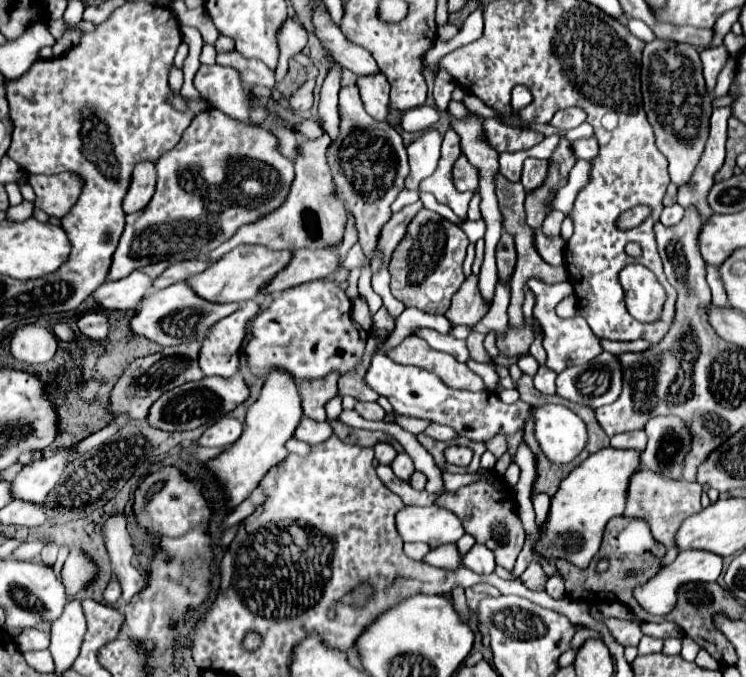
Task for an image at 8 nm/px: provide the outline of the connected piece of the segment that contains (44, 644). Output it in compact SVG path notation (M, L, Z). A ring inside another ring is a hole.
M27 629L16 642L22 654L32 650L44 650L50 645L50 634L36 629Z

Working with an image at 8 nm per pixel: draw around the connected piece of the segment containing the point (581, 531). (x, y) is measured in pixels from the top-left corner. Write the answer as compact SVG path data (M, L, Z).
M607 447L589 455L579 467L575 467L551 497L549 515L539 529L539 539L533 547L535 557L545 557L547 561L563 557L575 567L585 569L599 551L607 521L621 515L625 509L625 485L629 485L629 477L639 465L639 455L639 451Z

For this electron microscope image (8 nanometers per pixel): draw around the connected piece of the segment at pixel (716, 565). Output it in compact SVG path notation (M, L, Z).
M689 549L685 553L679 553L677 559L671 565L661 567L661 571L657 575L653 575L647 583L637 585L633 589L633 597L637 599L637 603L651 615L667 615L675 609L677 605L677 591L681 585L691 583L691 581L703 581L703 583L713 583L717 581L719 573L723 569L723 559L717 557L715 553L703 553L697 549Z

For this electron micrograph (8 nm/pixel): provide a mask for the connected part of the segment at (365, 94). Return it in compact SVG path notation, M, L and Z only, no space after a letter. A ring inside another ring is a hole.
M385 75L359 77L357 85L361 89L361 99L371 117L377 121L389 121L389 81Z

